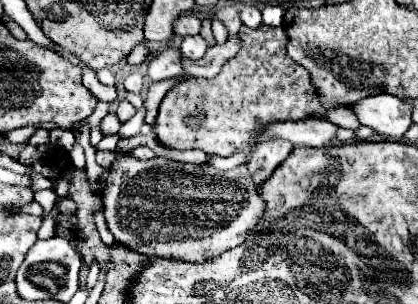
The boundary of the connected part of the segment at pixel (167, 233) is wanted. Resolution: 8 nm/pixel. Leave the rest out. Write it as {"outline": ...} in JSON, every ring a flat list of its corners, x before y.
{"outline":[[130,152,114,160,108,170,106,188,104,188,104,216,110,232,116,242,142,252,146,256,166,256,168,260,180,258,194,264,214,260,216,254,240,246,248,232,264,216,264,198,258,192,258,186,252,184,246,164,232,170,216,170,212,166,182,164,164,158,138,160]]}

